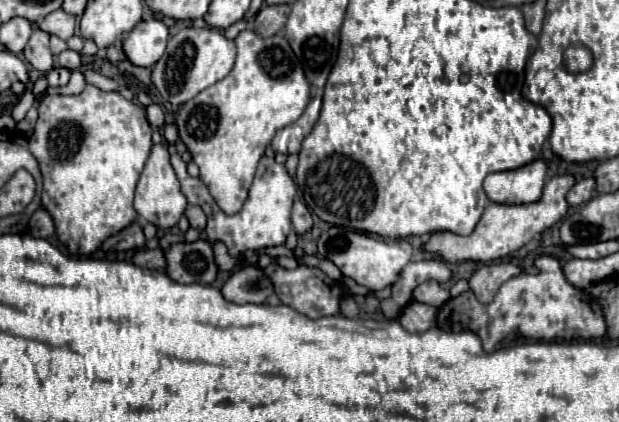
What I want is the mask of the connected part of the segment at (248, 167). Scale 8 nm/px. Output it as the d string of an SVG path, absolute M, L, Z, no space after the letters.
M244 30L236 36L234 42L236 62L232 72L224 80L216 82L214 86L202 90L198 96L188 100L176 116L180 138L192 152L192 158L200 168L202 182L210 188L210 194L226 214L240 212L244 200L248 200L248 188L252 186L258 160L270 144L272 136L276 134L276 130L296 122L310 100L310 84L304 76L298 58L294 56L290 44L282 34L262 38L252 30Z

